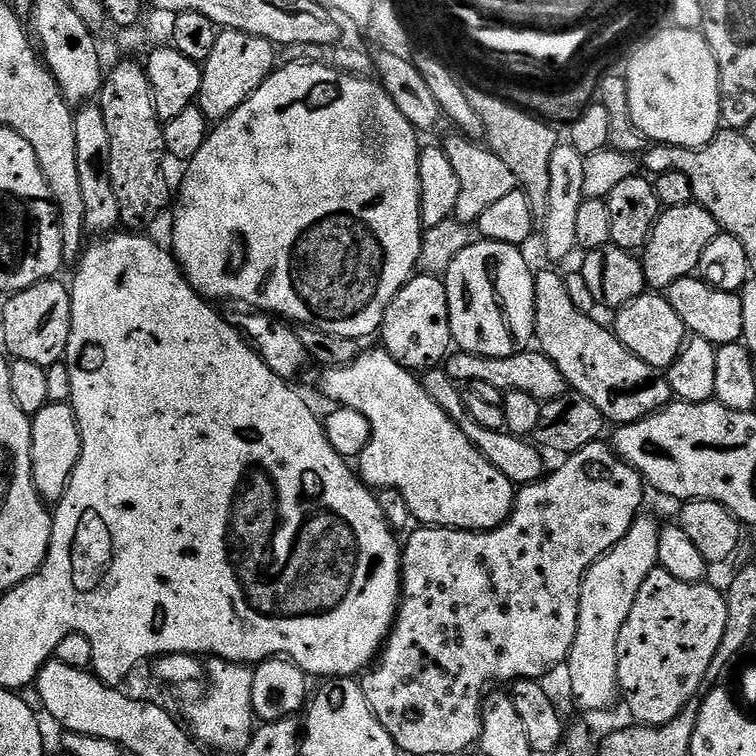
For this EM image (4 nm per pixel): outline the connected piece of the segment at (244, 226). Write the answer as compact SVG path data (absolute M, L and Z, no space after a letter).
M299 63L277 67L272 75L234 110L209 131L206 142L194 158L187 161L184 181L180 184L180 197L175 197L176 217L172 220L171 251L176 263L184 271L184 277L200 296L209 302L239 302L267 312L300 326L316 328L330 335L363 341L363 336L375 337L382 326L386 306L402 290L406 281L417 271L416 263L422 246L425 226L420 220L420 183L418 162L422 147L421 137L415 126L394 106L394 98L383 84L368 76L340 72L333 66Z

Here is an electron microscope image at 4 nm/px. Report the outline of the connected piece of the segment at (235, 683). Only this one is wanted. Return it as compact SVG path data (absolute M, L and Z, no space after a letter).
M209 659L206 664L206 685L208 693L193 706L188 712L187 727L191 735L195 737L201 745L209 748L217 748L220 752L236 752L242 754L246 746L252 740L254 731L254 717L252 714L252 695L254 694L253 669L247 664L236 664L232 660Z

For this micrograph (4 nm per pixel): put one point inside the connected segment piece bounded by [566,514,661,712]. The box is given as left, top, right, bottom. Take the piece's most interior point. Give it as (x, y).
(607, 594)

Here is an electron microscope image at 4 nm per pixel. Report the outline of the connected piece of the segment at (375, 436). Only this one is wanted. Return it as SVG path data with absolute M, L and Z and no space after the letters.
M376 346L373 352L367 352L367 350L361 351L359 356L348 364L344 364L340 367L325 367L320 373L322 373L320 376L320 388L333 400L331 402L333 405L358 410L358 414L366 414L366 418L370 422L372 437L366 446L366 450L358 458L358 475L365 484L376 490L382 488L394 488L398 490L398 492L406 498L406 503L410 505L413 521L419 522L424 526L487 530L496 528L500 524L505 524L506 521L508 521L508 515L512 513L512 505L516 502L517 493L517 489L510 482L510 478L506 478L506 474L502 474L502 470L498 470L493 466L493 464L468 441L466 434L462 434L462 430L459 426L440 409L438 402L434 402L430 398L430 394L426 394L423 383L421 383L413 373L409 372L407 368L402 367L398 362L394 362L392 355L384 351L383 347Z

